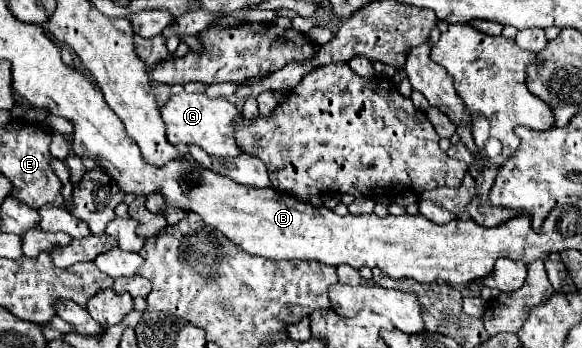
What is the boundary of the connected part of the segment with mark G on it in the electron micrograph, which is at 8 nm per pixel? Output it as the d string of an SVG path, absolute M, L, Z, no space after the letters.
M179 93L173 95L163 107L161 107L161 117L167 129L167 139L171 145L199 145L203 147L209 155L215 157L235 157L241 153L241 149L235 143L233 137L233 119L239 111L235 105L231 105L227 99L211 99L207 95L189 95L189 93Z

